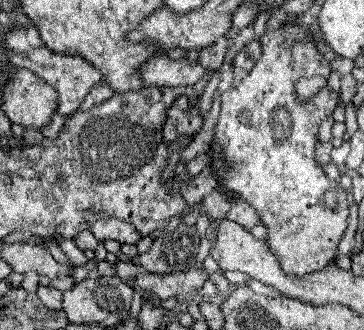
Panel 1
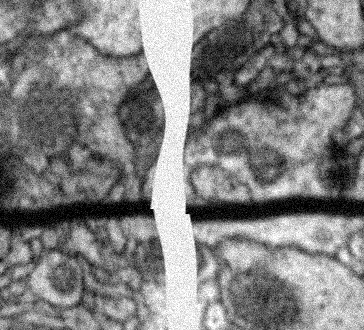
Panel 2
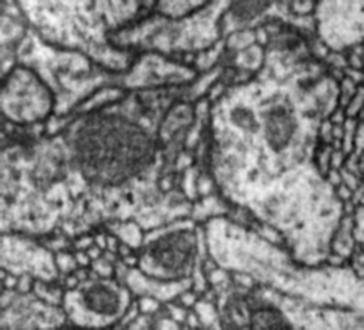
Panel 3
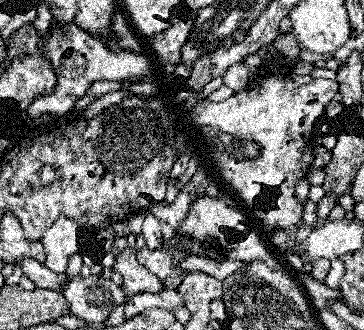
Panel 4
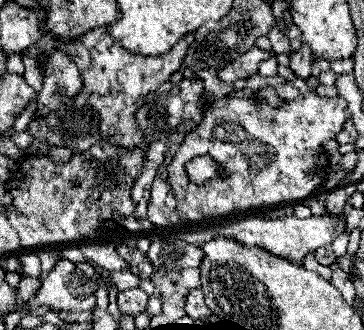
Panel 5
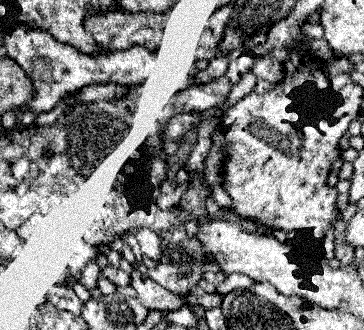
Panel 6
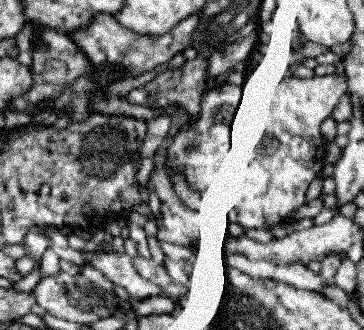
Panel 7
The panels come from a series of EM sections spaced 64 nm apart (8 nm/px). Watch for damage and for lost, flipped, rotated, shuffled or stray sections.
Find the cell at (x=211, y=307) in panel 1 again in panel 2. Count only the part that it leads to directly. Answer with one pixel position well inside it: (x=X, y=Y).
(x=215, y=317)

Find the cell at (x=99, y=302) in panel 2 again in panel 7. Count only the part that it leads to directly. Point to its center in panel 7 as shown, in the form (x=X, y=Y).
(x=155, y=328)

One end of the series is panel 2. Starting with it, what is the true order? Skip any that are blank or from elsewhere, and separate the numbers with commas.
2, 5, 7, 4, 6, 3, 1

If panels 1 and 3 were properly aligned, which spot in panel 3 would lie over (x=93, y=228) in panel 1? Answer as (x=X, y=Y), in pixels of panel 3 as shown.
(x=93, y=228)

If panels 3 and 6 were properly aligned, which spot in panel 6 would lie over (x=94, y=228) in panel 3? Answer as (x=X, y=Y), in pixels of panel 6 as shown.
(x=109, y=236)

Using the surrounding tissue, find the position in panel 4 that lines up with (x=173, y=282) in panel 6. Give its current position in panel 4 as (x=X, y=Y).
(x=167, y=266)

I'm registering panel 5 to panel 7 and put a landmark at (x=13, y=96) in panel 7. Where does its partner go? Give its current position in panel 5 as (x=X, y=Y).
(x=23, y=118)

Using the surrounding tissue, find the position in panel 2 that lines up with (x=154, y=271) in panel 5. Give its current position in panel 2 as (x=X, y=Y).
(x=144, y=279)

